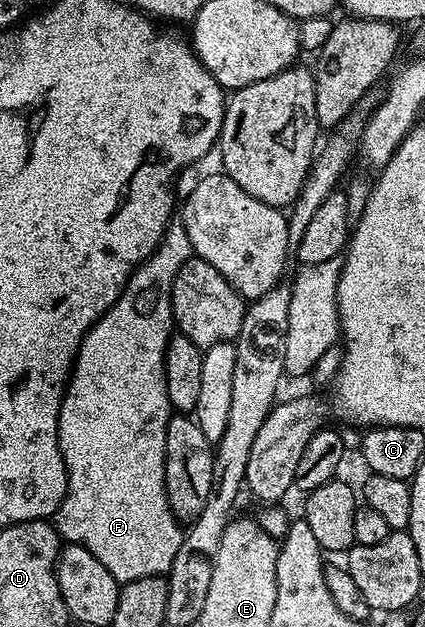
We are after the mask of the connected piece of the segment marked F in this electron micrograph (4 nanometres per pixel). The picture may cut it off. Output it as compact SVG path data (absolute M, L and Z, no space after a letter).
M170 223L165 228L165 237L159 243L157 250L134 269L118 301L85 334L81 341L81 350L77 353L77 360L73 362L73 371L65 390L65 397L61 400L61 410L57 420L57 438L59 439L61 454L65 460L67 491L65 492L65 498L61 500L61 506L57 508L55 514L57 535L62 542L87 547L87 551L91 551L91 555L95 555L95 559L99 559L99 563L103 563L103 567L107 567L107 571L111 571L111 575L119 583L168 574L182 541L183 525L168 503L168 493L165 490L164 483L165 440L167 439L167 425L171 416L171 406L167 399L167 379L165 378L165 349L169 346L169 338L174 336L175 333L173 319L175 275L179 275L183 263L187 263L192 256L194 256L194 252L191 247L191 239L187 239L187 231L179 223Z

